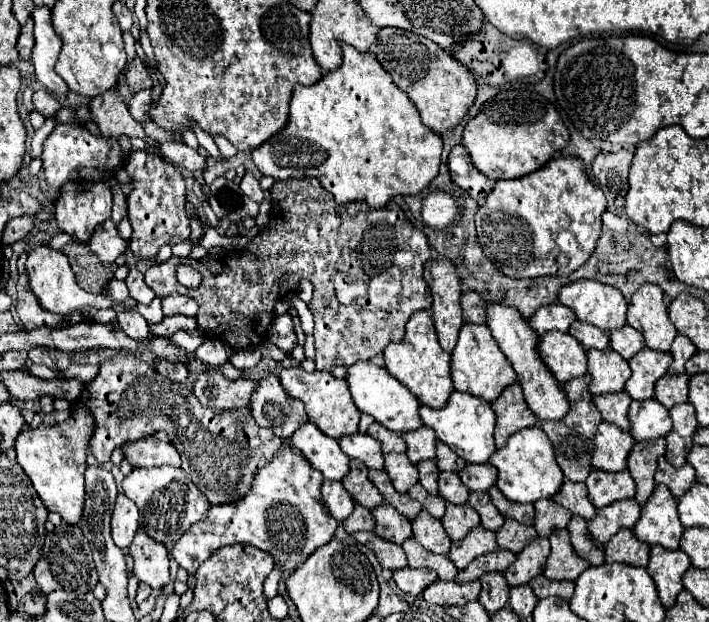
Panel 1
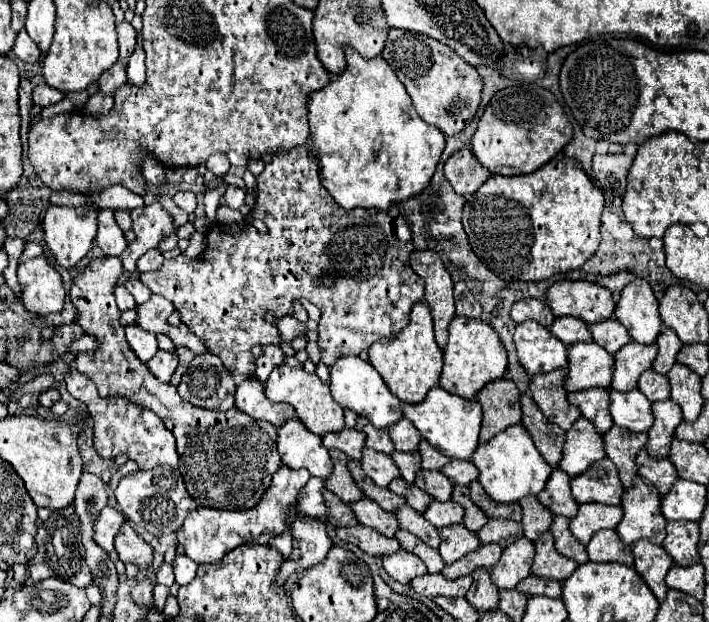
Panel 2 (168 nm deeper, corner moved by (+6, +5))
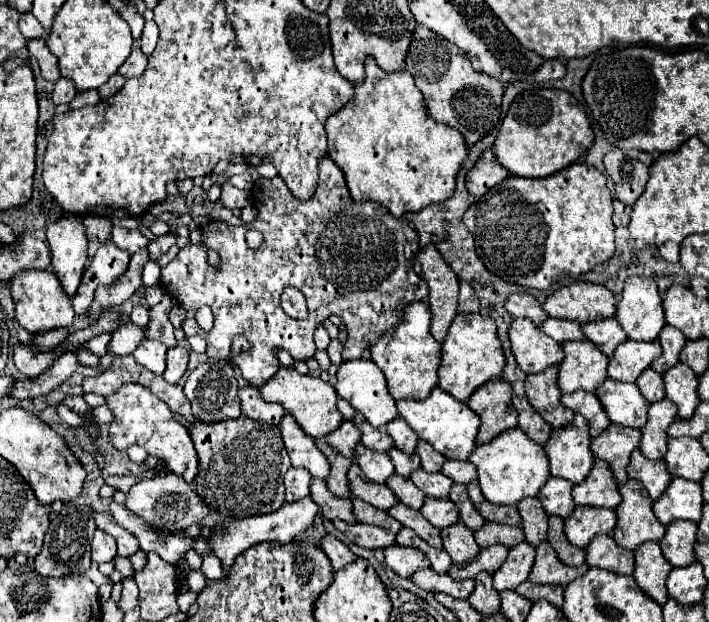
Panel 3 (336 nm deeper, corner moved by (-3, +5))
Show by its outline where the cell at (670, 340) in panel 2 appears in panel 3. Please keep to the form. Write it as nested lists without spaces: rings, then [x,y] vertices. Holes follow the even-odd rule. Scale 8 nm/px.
[[[665,326],[661,330],[661,334],[657,336],[661,348],[663,348],[663,354],[651,362],[651,368],[659,374],[667,372],[671,366],[675,366],[679,362],[679,352],[681,352],[681,346],[685,346],[687,338],[683,336],[681,330],[673,328],[673,326]]]

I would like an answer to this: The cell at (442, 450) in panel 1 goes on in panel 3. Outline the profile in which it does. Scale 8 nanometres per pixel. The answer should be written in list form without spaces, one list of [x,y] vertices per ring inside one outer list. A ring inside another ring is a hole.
[[[419,440],[415,454],[421,458],[421,468],[427,472],[441,472],[441,466],[445,464],[445,456],[441,456],[437,450],[433,450],[433,446],[429,446],[427,442]]]

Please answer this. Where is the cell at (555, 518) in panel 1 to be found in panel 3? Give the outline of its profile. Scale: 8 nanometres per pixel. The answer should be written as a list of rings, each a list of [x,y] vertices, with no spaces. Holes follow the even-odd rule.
[[[523,498],[519,504],[519,514],[521,514],[521,528],[525,532],[525,540],[531,546],[539,546],[547,538],[547,514],[537,498]]]

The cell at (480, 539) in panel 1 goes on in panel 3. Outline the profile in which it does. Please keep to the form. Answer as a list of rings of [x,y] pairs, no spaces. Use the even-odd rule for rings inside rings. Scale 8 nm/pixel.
[[[455,522],[449,528],[441,530],[443,548],[451,556],[455,564],[463,564],[473,560],[479,554],[479,546],[473,538],[473,532],[463,526],[463,522]]]

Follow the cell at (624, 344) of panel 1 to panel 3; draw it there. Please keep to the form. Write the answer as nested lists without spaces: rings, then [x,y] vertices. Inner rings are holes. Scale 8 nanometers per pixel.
[[[615,318],[583,324],[581,330],[583,330],[585,338],[589,342],[593,342],[605,356],[611,356],[613,350],[617,348],[617,344],[621,344],[621,342],[627,340],[623,328],[615,322]]]

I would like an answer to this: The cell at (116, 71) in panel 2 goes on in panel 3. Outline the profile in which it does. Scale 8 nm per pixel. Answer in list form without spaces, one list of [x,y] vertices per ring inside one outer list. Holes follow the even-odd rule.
[[[135,46],[135,48],[131,50],[129,58],[121,64],[119,74],[125,76],[125,78],[133,78],[133,76],[139,76],[139,74],[145,70],[145,66],[147,66],[147,56],[141,52],[141,48]]]

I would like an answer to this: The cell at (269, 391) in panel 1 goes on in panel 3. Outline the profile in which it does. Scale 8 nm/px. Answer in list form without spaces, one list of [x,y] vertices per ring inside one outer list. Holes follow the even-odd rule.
[[[243,386],[239,388],[239,400],[241,400],[241,412],[245,418],[253,418],[267,424],[279,424],[285,410],[279,404],[263,402],[257,388]]]

